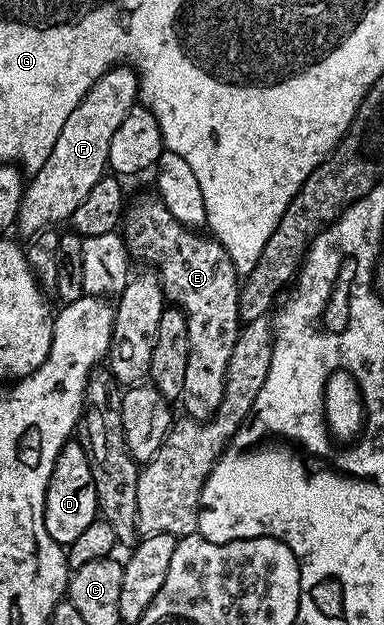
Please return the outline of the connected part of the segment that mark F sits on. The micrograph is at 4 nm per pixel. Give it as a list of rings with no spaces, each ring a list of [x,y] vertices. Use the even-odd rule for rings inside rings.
[[[128,65],[109,68],[103,77],[95,81],[95,85],[91,85],[81,104],[74,109],[71,117],[67,117],[63,129],[59,129],[55,149],[51,149],[47,161],[43,161],[43,169],[32,172],[25,184],[16,222],[16,226],[21,227],[22,236],[28,237],[45,227],[53,227],[60,219],[68,220],[75,213],[75,208],[83,197],[87,197],[95,181],[106,175],[111,137],[115,137],[115,129],[119,129],[123,117],[127,117],[138,99],[137,72]]]

